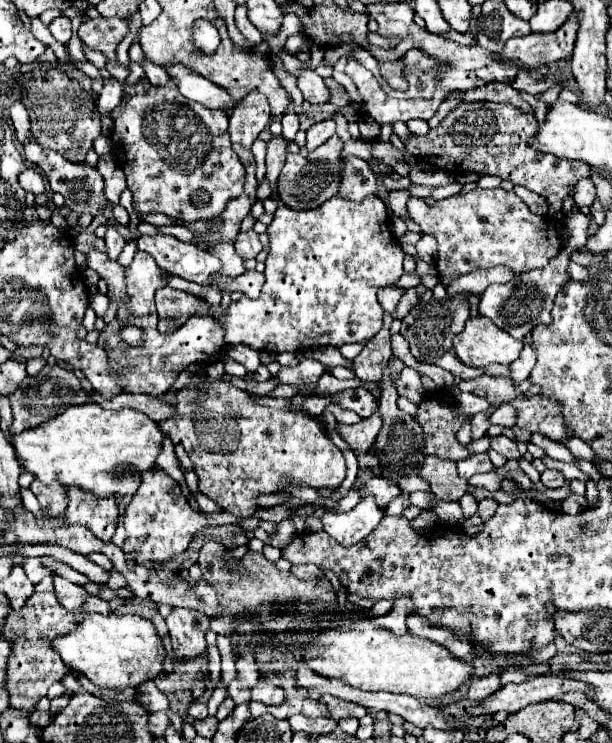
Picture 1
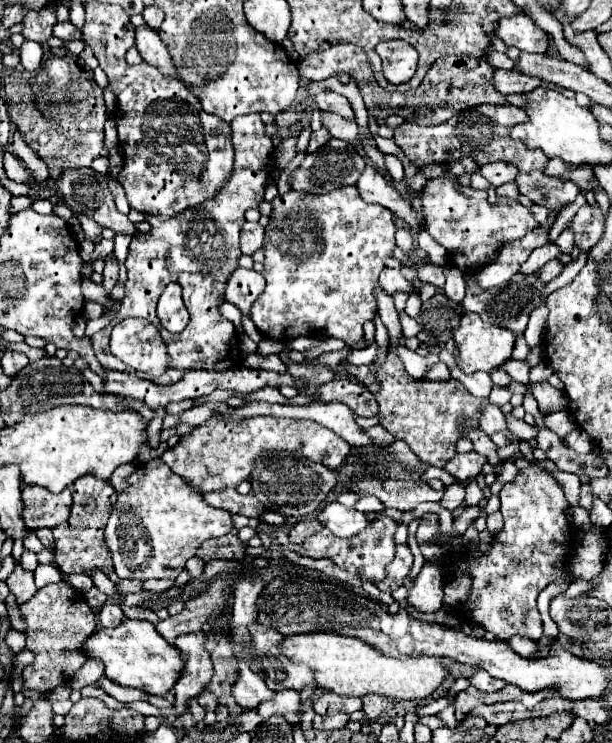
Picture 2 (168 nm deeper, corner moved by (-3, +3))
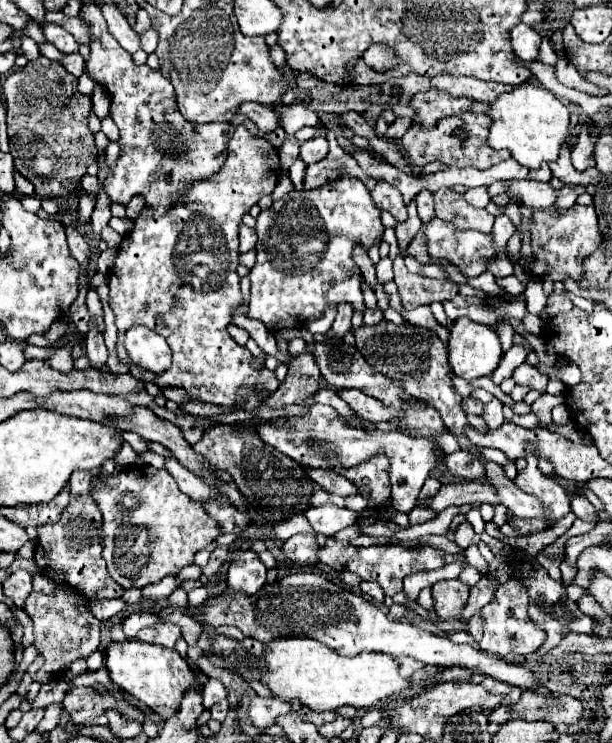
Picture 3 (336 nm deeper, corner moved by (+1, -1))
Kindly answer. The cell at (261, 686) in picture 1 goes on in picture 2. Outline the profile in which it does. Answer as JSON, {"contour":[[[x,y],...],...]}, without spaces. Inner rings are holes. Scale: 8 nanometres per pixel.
{"contour":[[[281,691],[275,695],[275,699],[269,699],[259,705],[259,715],[263,719],[269,719],[273,715],[281,715],[287,719],[289,725],[299,725],[299,713],[301,713],[301,699],[297,691]]]}

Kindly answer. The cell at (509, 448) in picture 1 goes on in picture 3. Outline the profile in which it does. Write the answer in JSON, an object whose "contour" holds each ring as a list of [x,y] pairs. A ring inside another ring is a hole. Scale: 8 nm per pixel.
{"contour":[[[467,397],[467,399],[463,399],[463,411],[465,413],[471,413],[471,415],[483,415],[483,403],[481,401],[477,401],[477,399],[473,399],[473,397]]]}

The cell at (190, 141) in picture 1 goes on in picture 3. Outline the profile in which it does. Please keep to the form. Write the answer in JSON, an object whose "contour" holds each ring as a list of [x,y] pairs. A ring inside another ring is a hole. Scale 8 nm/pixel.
{"contour":[[[85,3],[79,17],[91,27],[91,57],[87,71],[111,97],[111,119],[119,127],[121,157],[109,177],[103,181],[111,201],[127,205],[131,197],[143,195],[145,205],[155,217],[171,209],[183,191],[199,179],[209,179],[223,167],[227,159],[227,143],[233,135],[231,123],[191,123],[177,109],[175,91],[161,69],[135,65],[131,55],[111,37],[99,5]]]}

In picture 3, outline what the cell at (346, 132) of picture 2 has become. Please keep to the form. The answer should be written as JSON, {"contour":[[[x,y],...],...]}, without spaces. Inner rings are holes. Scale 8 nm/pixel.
{"contour":[[[293,103],[293,105],[275,105],[273,107],[275,113],[279,115],[279,121],[283,125],[283,129],[293,135],[297,133],[301,127],[309,125],[309,127],[319,127],[319,117],[315,111],[311,111],[305,103]]]}

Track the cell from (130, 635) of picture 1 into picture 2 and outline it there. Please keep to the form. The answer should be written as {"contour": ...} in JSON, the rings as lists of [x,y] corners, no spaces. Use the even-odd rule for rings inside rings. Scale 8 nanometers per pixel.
{"contour":[[[125,619],[115,629],[99,629],[95,635],[91,635],[91,639],[87,639],[87,645],[83,645],[83,653],[103,661],[105,677],[113,683],[137,687],[157,697],[165,697],[173,689],[187,659],[187,655],[183,655],[175,645],[169,645],[163,637],[159,637],[153,623],[139,619]]]}

